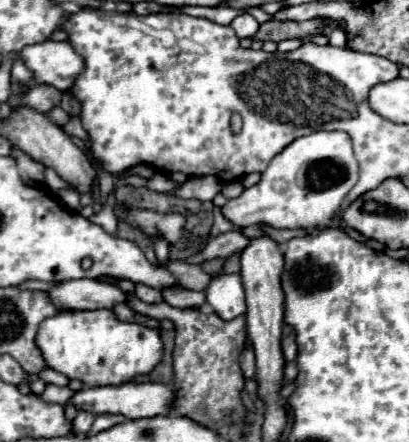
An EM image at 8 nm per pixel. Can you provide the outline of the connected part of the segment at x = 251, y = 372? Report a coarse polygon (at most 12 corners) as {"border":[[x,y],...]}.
{"border":[[241,350],[239,364],[245,378],[255,378],[255,354]]}

